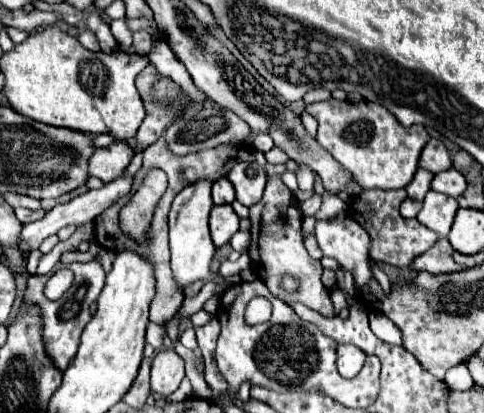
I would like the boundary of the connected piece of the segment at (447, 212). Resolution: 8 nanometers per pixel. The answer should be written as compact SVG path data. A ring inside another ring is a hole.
M430 189L422 201L422 209L416 215L416 219L428 229L436 231L440 237L446 237L450 233L456 211L458 211L456 199Z

